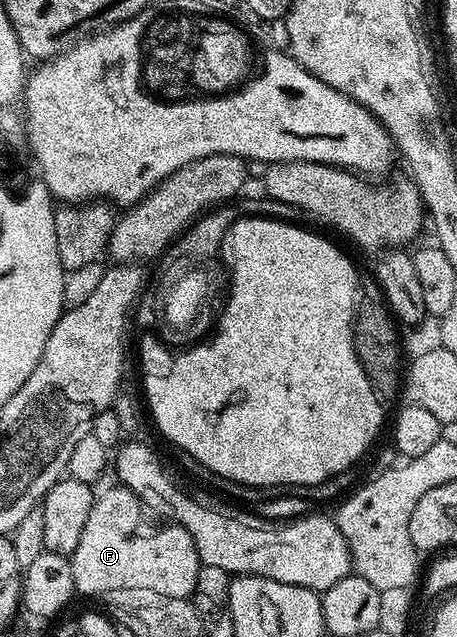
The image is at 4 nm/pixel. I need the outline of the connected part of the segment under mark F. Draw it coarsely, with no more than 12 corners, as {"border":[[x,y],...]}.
{"border":[[94,497],[71,555],[78,595],[189,598],[203,563],[187,531],[140,538],[141,501]]}

